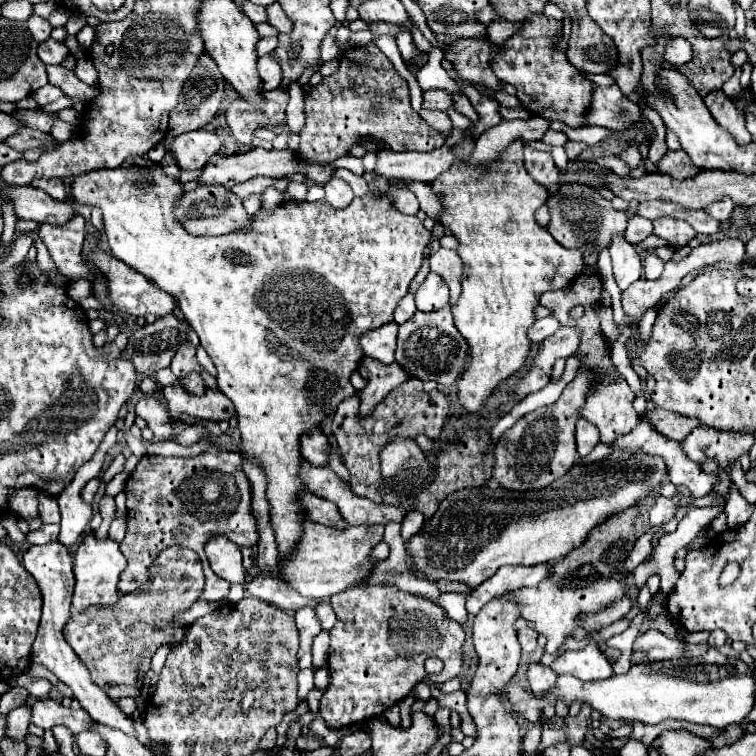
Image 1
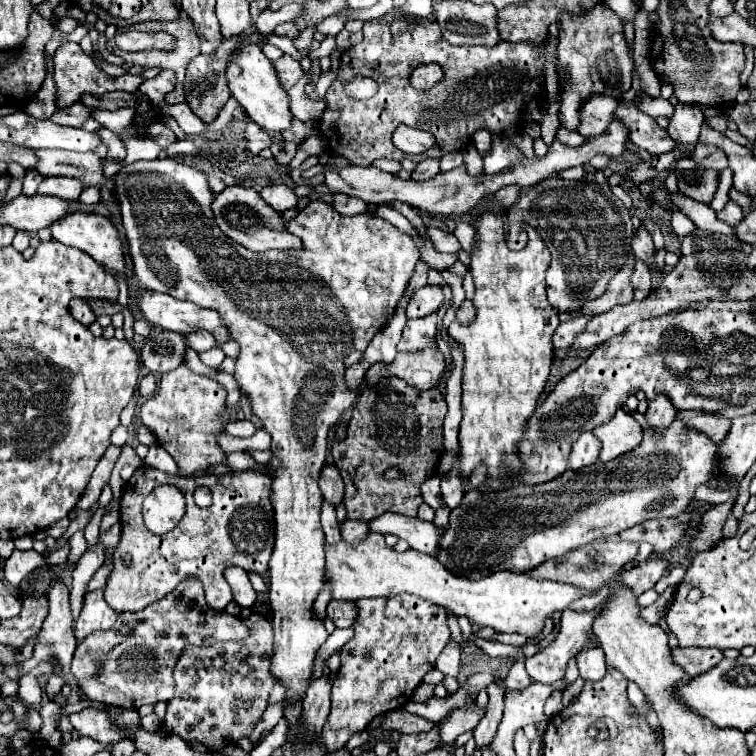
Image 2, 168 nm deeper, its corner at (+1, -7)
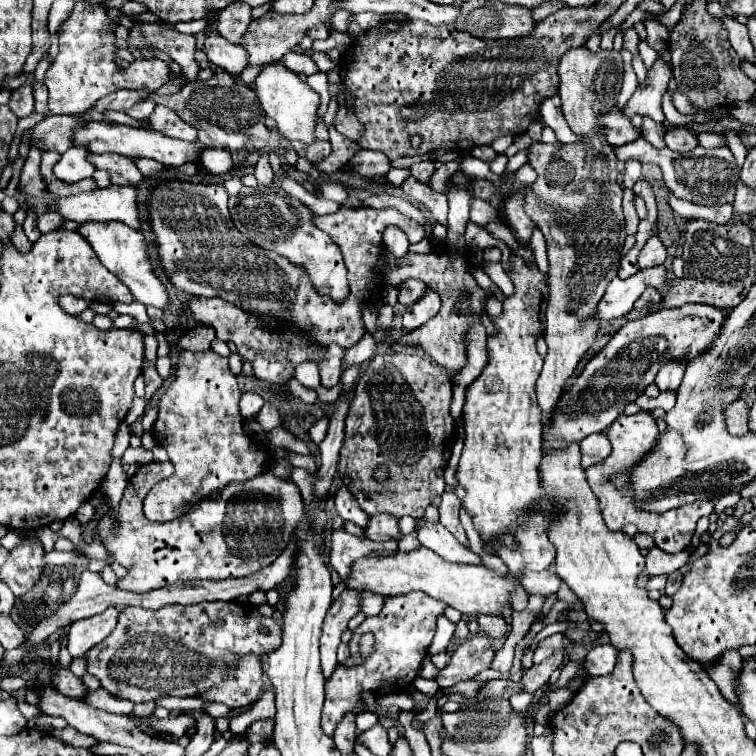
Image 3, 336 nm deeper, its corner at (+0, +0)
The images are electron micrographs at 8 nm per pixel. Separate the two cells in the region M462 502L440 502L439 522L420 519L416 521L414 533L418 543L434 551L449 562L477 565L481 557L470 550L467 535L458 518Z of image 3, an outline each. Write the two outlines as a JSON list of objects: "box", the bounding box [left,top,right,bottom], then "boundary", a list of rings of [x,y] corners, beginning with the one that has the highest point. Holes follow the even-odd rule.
[{"box":[437,498,468,546],"boundary":[[[458,498],[458,502],[440,502],[440,506],[437,507],[439,511],[439,522],[449,530],[450,534],[456,537],[456,540],[458,540],[460,544],[468,546],[467,535],[458,518],[461,506],[462,502],[460,498]]]},{"box":[415,519,481,565],"boundary":[[[420,519],[415,524],[415,535],[418,543],[434,551],[438,556],[444,557],[449,562],[477,565],[481,563],[481,557],[475,554],[467,546],[456,540],[441,522],[430,522]]]}]

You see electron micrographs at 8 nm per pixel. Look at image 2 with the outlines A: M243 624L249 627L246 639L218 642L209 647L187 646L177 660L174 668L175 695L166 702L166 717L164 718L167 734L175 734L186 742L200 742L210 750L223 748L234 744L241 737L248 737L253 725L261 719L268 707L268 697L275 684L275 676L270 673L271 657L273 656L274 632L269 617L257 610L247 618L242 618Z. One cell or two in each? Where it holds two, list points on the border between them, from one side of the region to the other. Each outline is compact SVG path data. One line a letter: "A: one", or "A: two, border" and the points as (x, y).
A: one

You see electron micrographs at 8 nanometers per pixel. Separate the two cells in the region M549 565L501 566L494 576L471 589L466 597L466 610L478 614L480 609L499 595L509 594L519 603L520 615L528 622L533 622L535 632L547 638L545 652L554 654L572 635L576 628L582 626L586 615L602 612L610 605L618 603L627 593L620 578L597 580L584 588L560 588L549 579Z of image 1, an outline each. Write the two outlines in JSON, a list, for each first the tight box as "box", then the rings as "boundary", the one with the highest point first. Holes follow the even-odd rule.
[{"box":[466,565,549,614],"boundary":[[[549,565],[501,566],[494,576],[471,589],[466,597],[466,610],[478,614],[480,609],[499,595],[525,587],[534,587],[549,578]]]},{"box":[509,577,626,654],"boundary":[[[615,577],[594,581],[584,588],[560,588],[552,579],[545,578],[537,586],[510,591],[509,595],[519,603],[521,617],[533,622],[535,632],[547,638],[545,652],[554,654],[582,626],[586,615],[602,612],[622,600],[626,593],[622,580]]]}]

